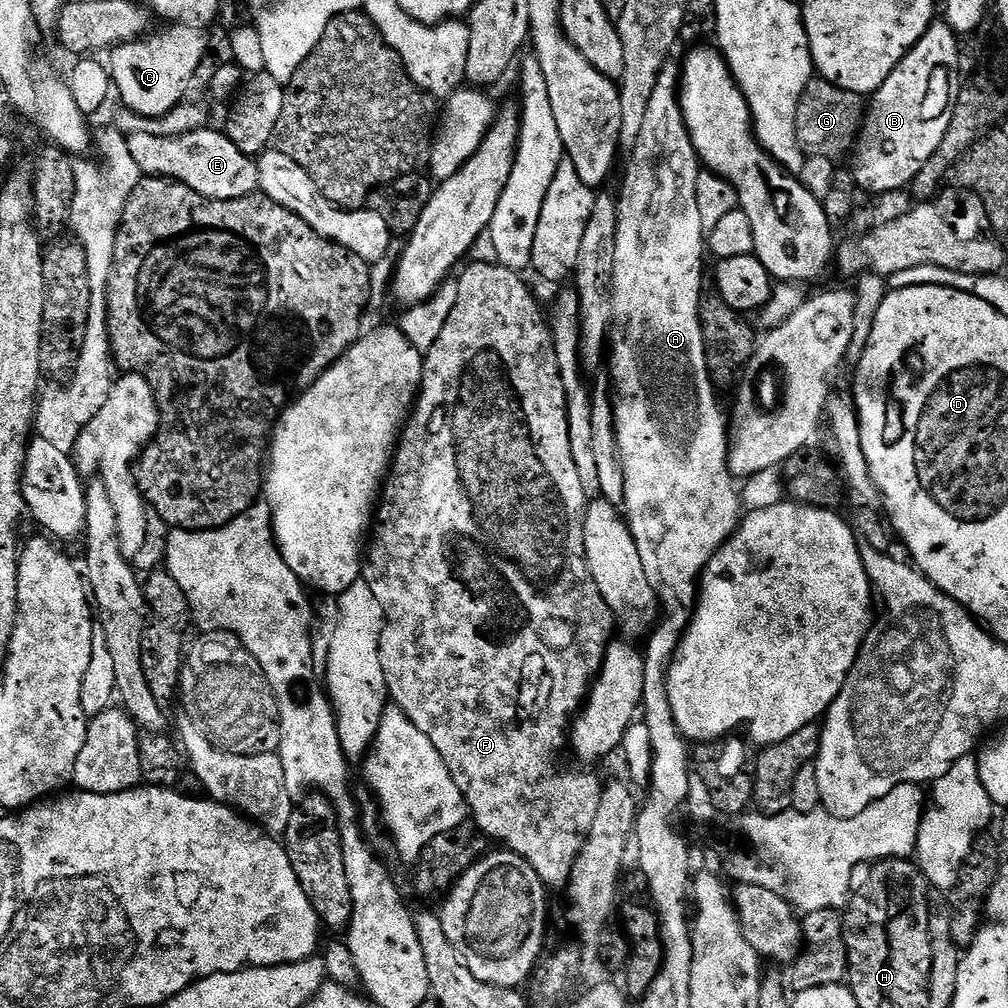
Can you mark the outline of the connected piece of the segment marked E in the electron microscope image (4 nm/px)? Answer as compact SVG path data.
M212 126L199 128L197 132L187 132L181 136L155 136L133 132L127 137L131 154L138 162L145 177L163 176L166 180L177 180L190 190L202 194L211 200L233 200L243 196L253 195L257 191L260 182L260 165L253 157L242 154L238 146L223 131L215 132Z

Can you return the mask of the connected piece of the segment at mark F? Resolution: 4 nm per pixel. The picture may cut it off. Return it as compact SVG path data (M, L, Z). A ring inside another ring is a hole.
M489 262L489 264L472 264L461 276L458 276L458 298L454 303L453 310L438 335L438 340L426 351L424 356L424 379L420 381L420 391L418 399L401 431L399 441L396 445L394 459L390 465L390 471L386 477L386 483L382 488L382 499L374 512L374 531L370 536L370 543L366 548L366 559L362 564L362 578L374 590L374 598L378 598L378 606L382 606L384 611L384 633L380 639L380 661L384 677L388 683L390 700L393 705L400 707L414 726L434 742L434 750L442 754L442 762L446 762L446 770L450 770L450 778L458 786L460 793L464 795L464 802L471 819L477 828L484 833L485 837L501 840L503 847L507 851L518 854L538 874L538 878L546 886L552 884L567 885L569 876L572 875L572 867L578 858L580 848L584 845L584 837L588 835L590 826L594 822L594 814L598 810L600 793L602 791L601 781L596 781L594 777L587 776L584 772L564 772L561 776L552 776L556 772L556 755L560 752L560 747L565 747L566 733L574 717L579 713L583 703L588 699L588 693L592 687L592 681L600 672L600 667L604 664L604 654L608 651L608 645L613 639L612 628L614 621L610 606L602 598L594 578L590 574L590 566L586 558L586 542L584 541L584 516L588 513L590 500L584 496L581 479L578 478L577 467L574 466L573 455L570 450L570 427L567 426L567 402L566 394L563 392L562 378L559 376L558 358L555 356L555 342L552 340L552 329L546 319L546 312L540 309L538 301L532 297L532 292L528 289L525 277L518 272L512 272L502 265Z

